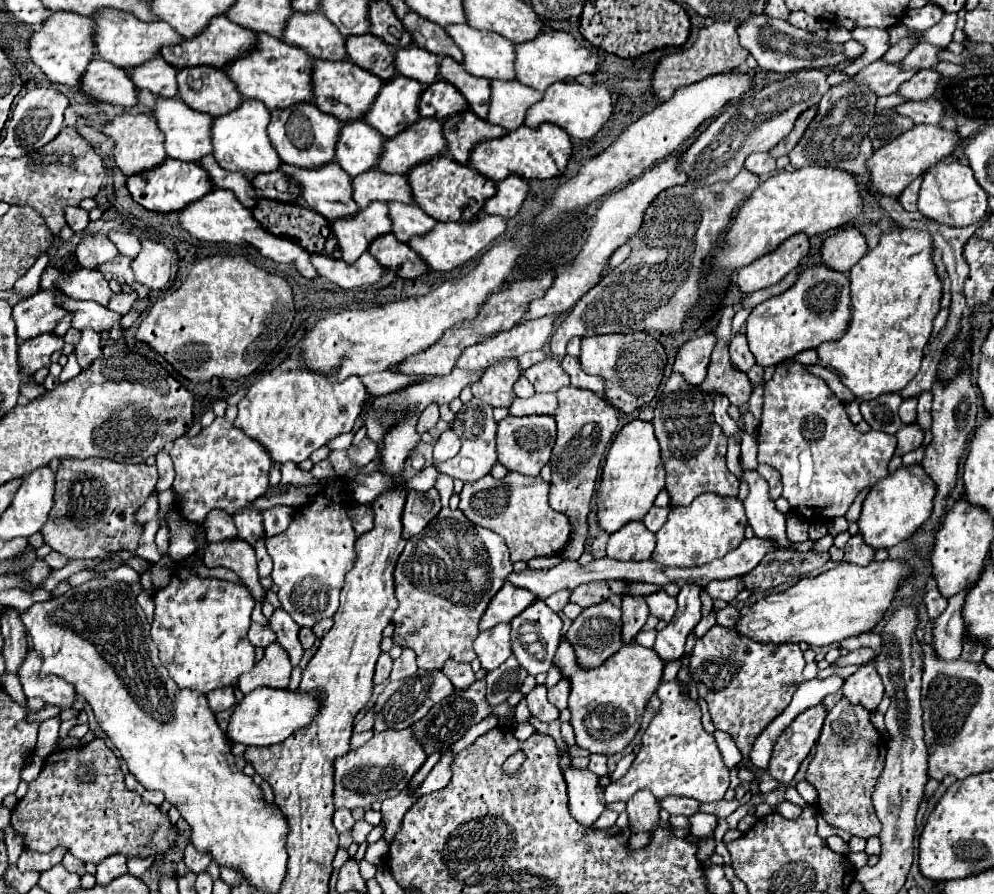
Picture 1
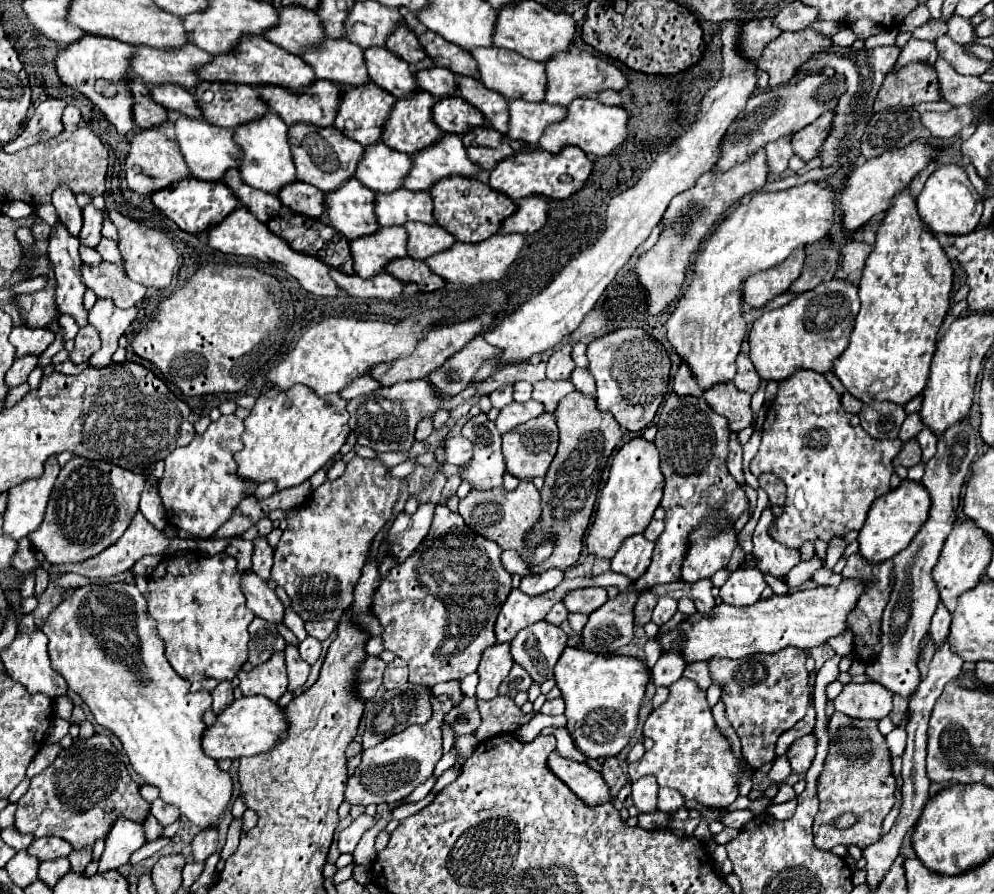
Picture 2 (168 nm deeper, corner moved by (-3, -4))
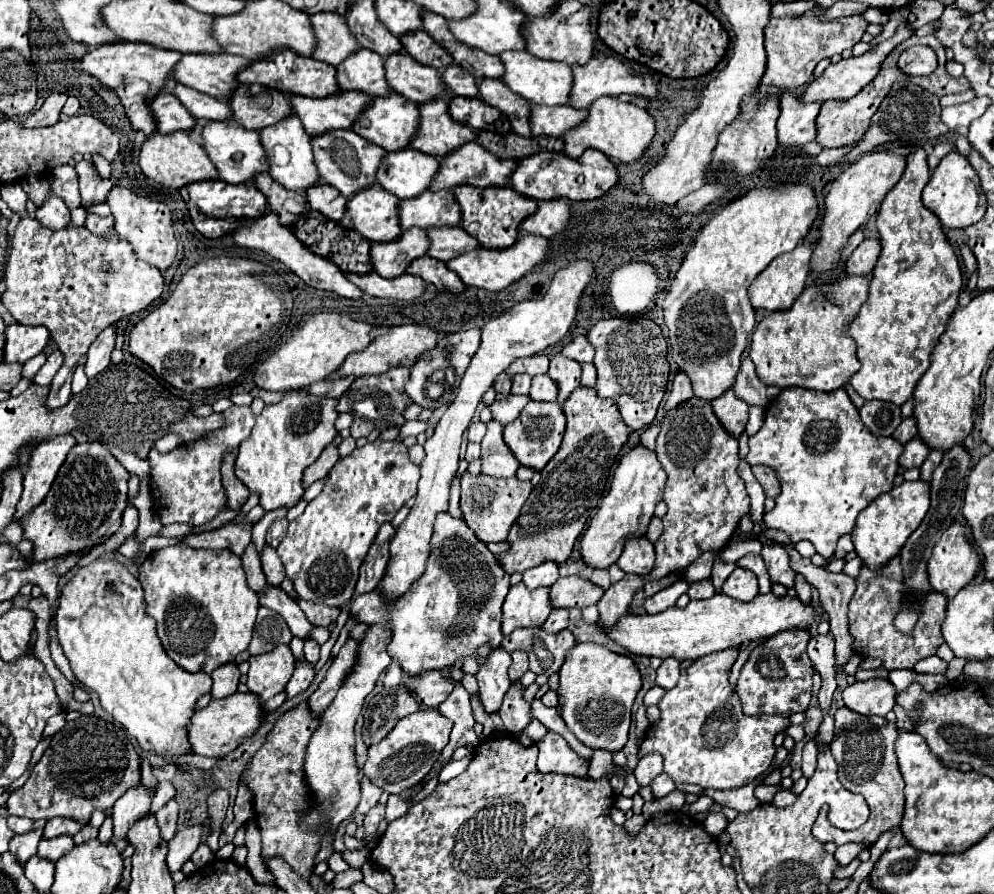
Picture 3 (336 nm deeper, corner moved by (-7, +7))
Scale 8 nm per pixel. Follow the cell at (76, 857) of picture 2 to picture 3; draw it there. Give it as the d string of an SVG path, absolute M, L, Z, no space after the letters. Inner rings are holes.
M85 825L85 827L83 827L83 829L73 837L75 845L87 843L87 841L91 841L91 839L97 839L97 829L95 829L95 827L91 827L91 825Z

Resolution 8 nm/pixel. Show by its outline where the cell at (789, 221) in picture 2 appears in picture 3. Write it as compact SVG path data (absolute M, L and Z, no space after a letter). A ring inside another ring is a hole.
M785 185L769 189L753 189L737 201L725 205L701 229L693 249L687 253L675 281L663 301L663 317L669 327L671 355L681 371L691 377L693 391L701 399L715 399L735 383L747 337L755 329L755 311L747 297L747 287L777 255L791 251L811 229L819 213L815 189L811 185Z

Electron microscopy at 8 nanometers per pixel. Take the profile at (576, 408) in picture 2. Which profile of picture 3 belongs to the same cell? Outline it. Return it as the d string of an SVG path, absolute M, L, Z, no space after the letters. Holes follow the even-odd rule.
M577 387L563 403L563 413L567 417L563 443L541 471L541 481L533 487L519 519L509 531L507 541L511 543L511 551L499 557L509 575L525 573L545 561L563 563L569 559L577 537L605 493L611 465L627 441L629 427L623 423L615 401L599 399L591 387Z

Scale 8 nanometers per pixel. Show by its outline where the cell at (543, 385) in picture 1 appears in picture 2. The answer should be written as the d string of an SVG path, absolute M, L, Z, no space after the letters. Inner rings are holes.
M541 380L533 384L533 400L545 406L545 412L553 412L563 396L573 392L575 386L569 380Z

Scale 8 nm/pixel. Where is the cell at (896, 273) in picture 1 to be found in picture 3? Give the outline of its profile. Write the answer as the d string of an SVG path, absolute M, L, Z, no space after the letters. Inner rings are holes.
M919 147L909 155L907 169L899 183L885 195L881 209L877 213L877 229L881 241L881 255L873 269L869 283L869 297L863 303L859 315L849 325L849 335L857 341L857 359L861 369L851 375L849 383L863 399L881 399L895 405L903 405L921 375L929 369L929 355L939 341L939 335L945 331L947 319L957 307L957 297L963 287L959 259L947 241L939 219L923 205L921 191L929 181L927 153Z

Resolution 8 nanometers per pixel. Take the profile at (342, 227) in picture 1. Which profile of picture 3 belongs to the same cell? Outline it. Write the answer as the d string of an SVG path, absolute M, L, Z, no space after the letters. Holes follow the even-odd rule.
M419 227L403 231L399 239L371 245L371 263L381 277L397 277L405 273L407 265L427 253L427 233Z

